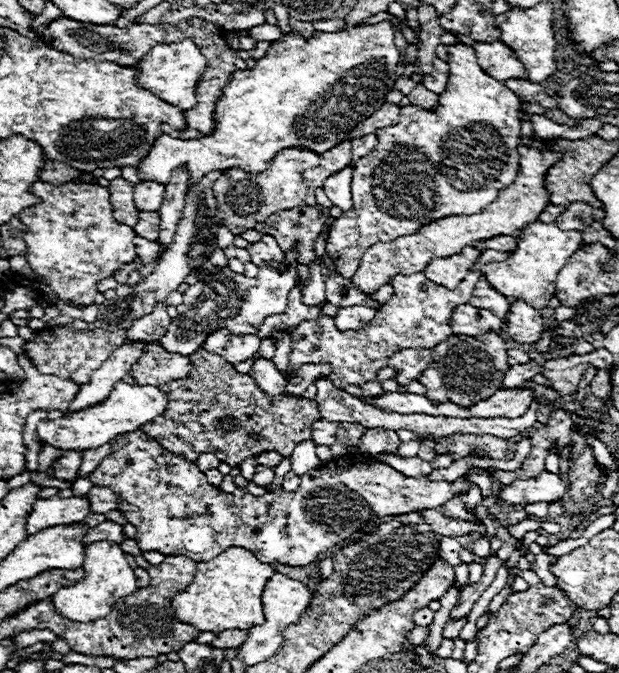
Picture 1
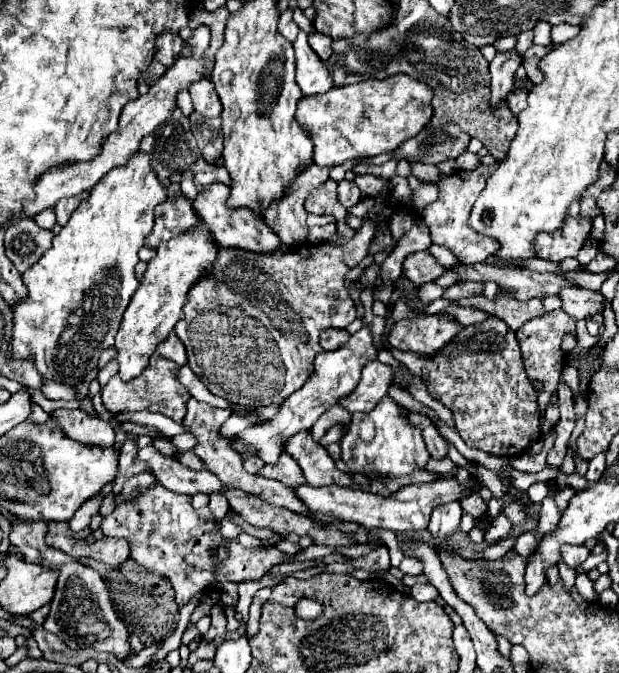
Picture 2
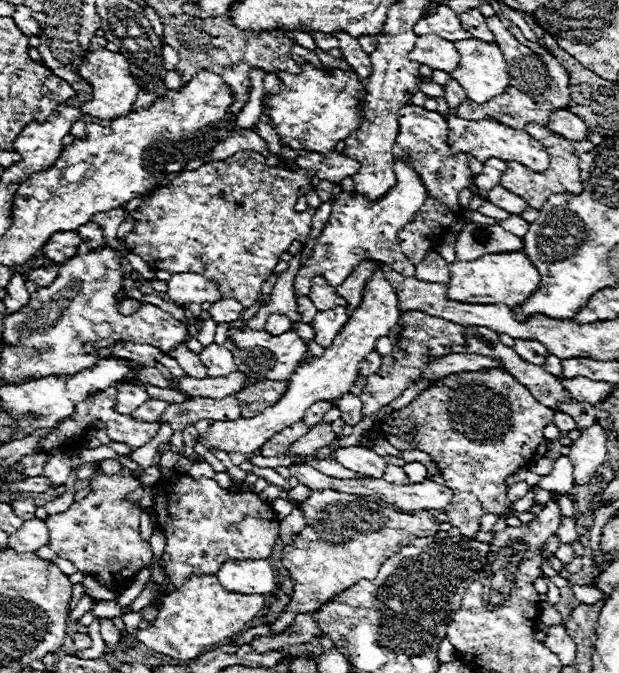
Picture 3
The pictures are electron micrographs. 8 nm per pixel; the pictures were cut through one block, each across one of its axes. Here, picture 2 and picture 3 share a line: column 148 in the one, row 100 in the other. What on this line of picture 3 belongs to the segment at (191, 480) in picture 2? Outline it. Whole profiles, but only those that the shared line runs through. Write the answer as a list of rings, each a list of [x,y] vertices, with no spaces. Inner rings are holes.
[[[450,80],[446,86],[444,86],[444,100],[448,102],[450,108],[458,108],[464,100],[468,100],[464,88],[456,82],[456,80]]]

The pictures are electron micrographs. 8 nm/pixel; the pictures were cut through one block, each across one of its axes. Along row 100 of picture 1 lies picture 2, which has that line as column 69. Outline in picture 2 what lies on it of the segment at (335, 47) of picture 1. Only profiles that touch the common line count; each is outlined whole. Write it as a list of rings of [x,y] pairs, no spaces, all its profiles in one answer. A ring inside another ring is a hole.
[[[134,152],[128,162],[124,166],[118,166],[118,168],[112,168],[90,192],[90,198],[82,200],[80,206],[74,210],[74,214],[70,216],[70,220],[66,222],[66,226],[54,236],[52,240],[52,248],[36,262],[32,264],[30,270],[26,270],[22,274],[22,280],[28,288],[28,296],[26,300],[22,300],[22,304],[18,304],[18,308],[14,308],[14,334],[12,334],[12,354],[14,358],[28,358],[32,356],[36,360],[36,368],[38,372],[44,376],[44,378],[50,378],[50,380],[56,380],[56,382],[64,382],[64,384],[78,384],[82,382],[82,378],[98,364],[98,358],[102,354],[102,350],[106,350],[108,346],[114,344],[114,336],[118,332],[118,326],[120,326],[120,320],[122,320],[122,314],[130,302],[130,296],[136,292],[138,288],[138,280],[134,276],[134,266],[138,264],[138,250],[144,246],[144,238],[150,234],[152,226],[154,226],[154,208],[164,202],[168,196],[166,196],[166,186],[158,180],[156,172],[152,170],[150,166],[150,158],[148,154],[142,154],[142,152]]]

